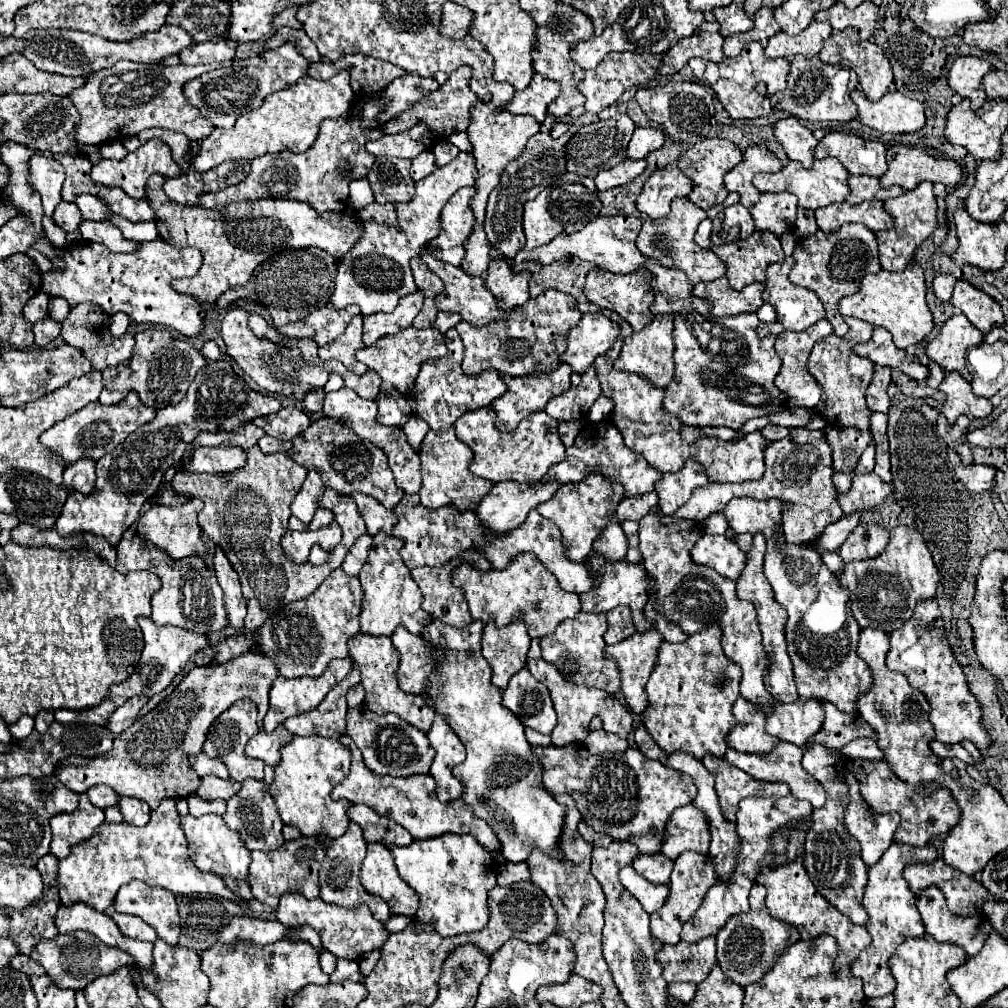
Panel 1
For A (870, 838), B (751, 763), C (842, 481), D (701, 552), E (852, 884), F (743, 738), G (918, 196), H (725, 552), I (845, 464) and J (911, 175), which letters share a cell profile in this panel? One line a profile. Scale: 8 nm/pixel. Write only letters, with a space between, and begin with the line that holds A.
A
B
C
D H
E
F
G
I
J

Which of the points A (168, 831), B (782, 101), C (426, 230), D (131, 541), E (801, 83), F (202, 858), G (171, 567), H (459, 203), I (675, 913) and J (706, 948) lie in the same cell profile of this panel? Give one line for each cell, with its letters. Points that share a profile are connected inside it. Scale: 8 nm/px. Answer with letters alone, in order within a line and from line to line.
A
B E
C
D G
F
H
I
J

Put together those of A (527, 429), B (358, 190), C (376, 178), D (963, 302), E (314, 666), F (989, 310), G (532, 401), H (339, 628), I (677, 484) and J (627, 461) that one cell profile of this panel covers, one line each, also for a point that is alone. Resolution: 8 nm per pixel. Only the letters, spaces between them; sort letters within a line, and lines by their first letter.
A
B
C
D F
E H
G
I
J

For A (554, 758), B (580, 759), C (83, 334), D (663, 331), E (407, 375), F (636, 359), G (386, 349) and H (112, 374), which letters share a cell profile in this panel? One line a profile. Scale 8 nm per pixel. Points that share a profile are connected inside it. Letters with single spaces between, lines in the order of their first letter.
A B
C
D F
E G
H

